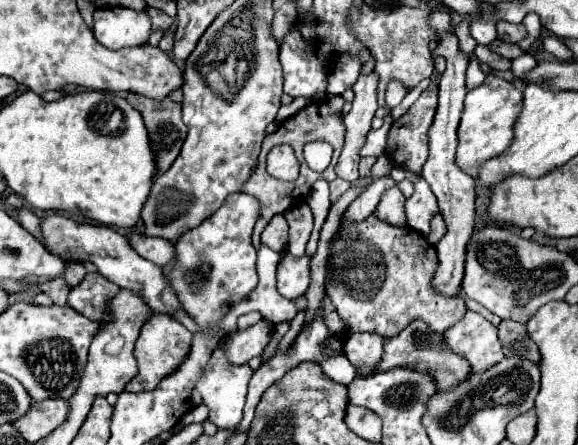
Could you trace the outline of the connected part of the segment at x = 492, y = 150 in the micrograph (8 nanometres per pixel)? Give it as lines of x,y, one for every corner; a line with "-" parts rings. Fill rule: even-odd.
486,74
482,86
470,90
466,94
464,112
460,120
460,146
458,146
458,166
468,176
476,178
482,164
496,154
502,154
514,140
514,124
522,110
522,90
518,90
512,82
506,82
494,74

